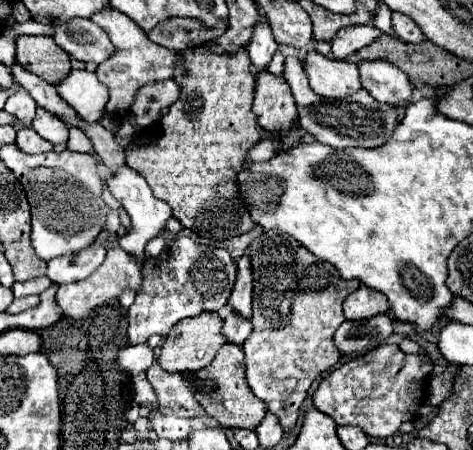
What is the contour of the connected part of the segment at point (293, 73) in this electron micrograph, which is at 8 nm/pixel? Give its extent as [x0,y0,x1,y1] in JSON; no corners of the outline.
[284,56,398,148]

